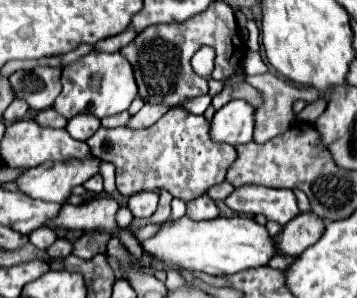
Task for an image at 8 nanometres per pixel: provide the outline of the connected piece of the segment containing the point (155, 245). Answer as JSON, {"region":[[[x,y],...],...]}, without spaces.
{"region":[[[183,216],[179,220],[167,220],[159,226],[157,234],[141,242],[143,250],[157,262],[179,268],[179,270],[199,270],[211,276],[225,276],[245,268],[267,266],[275,256],[273,238],[267,234],[265,226],[259,226],[249,216],[215,218],[215,220],[191,220]]]}

